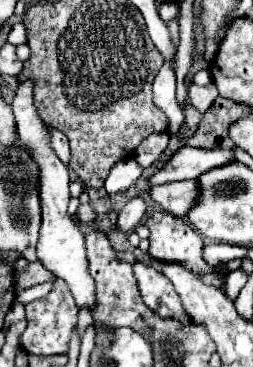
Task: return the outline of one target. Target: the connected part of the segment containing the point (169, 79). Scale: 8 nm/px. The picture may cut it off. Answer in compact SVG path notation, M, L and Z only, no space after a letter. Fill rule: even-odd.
M167 63L161 67L161 71L155 77L153 101L167 115L167 121L169 121L167 133L177 135L177 131L181 129L181 123L183 123L183 109L179 107L179 103L175 99L175 75Z

